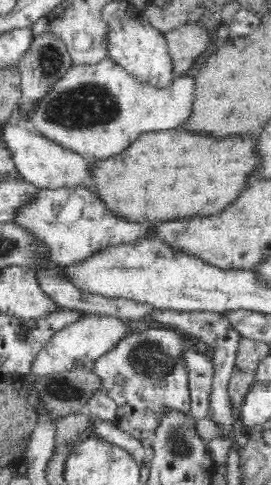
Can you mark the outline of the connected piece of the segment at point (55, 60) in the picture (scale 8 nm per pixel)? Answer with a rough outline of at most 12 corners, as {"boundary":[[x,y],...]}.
{"boundary":[[35,36],[18,66],[19,123],[68,72],[65,44]]}

